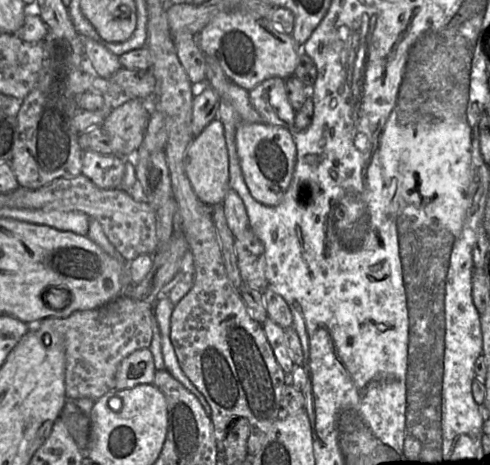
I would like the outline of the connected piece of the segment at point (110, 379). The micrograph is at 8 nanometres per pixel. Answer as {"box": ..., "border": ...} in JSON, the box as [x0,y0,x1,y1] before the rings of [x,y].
{"box":[27,294,153,401],"border":[[[120,294],[95,309],[75,311],[67,318],[44,318],[27,324],[30,324],[32,329],[50,335],[57,333],[64,338],[67,398],[91,398],[97,401],[115,389],[116,373],[121,361],[136,350],[149,348],[153,337],[152,307]]]}

